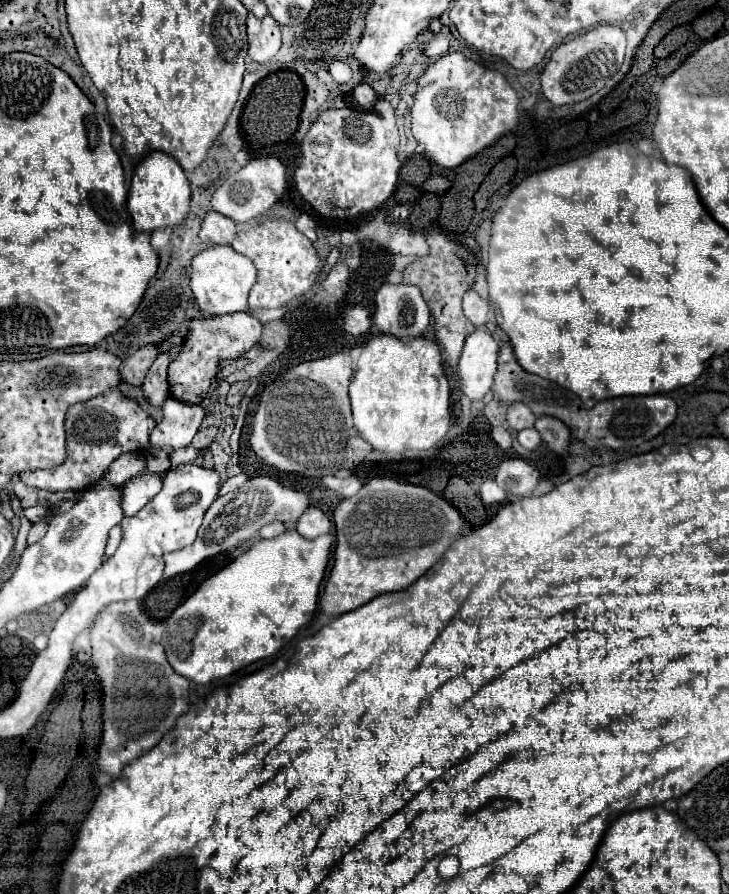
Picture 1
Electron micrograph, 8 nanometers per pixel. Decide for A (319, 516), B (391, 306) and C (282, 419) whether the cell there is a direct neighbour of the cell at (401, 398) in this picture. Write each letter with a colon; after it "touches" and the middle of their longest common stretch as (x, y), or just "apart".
A: apart
B: touches (397, 337)
C: touches (352, 418)

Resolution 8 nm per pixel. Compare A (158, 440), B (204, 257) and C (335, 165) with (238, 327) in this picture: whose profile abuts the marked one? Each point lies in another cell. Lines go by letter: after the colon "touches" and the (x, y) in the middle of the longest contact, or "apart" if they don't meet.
A: touches (184, 401)
B: touches (227, 313)
C: apart

